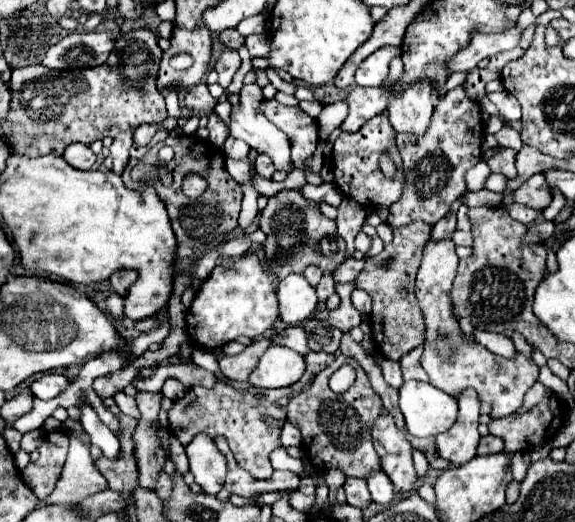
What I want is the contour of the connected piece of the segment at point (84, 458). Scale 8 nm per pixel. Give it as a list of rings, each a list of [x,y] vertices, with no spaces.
[[[66,419],[60,429],[64,435],[70,439],[70,449],[68,449],[68,459],[64,463],[64,469],[60,473],[60,479],[56,483],[54,493],[40,501],[40,505],[50,505],[50,503],[80,503],[84,497],[100,493],[108,489],[106,479],[102,473],[92,465],[90,457],[90,445],[84,445],[82,441],[76,441],[80,433],[84,433],[80,421]]]

